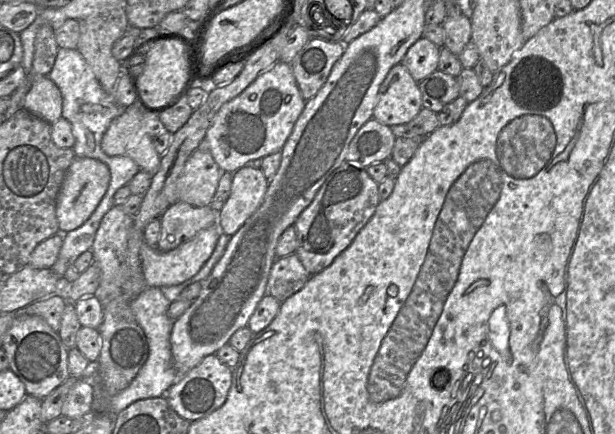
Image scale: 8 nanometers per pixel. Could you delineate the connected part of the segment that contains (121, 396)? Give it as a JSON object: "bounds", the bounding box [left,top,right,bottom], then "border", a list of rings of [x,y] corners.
{"bounds":[90,287,180,415],"border":[[[159,287],[146,288],[131,302],[131,309],[136,321],[143,329],[148,340],[148,359],[130,385],[111,398],[107,397],[104,393],[103,385],[98,375],[94,375],[92,380],[90,380],[94,389],[92,412],[111,412],[113,415],[119,414],[138,400],[165,396],[169,387],[180,378],[171,351],[170,336],[175,320],[168,317],[170,305],[171,302],[166,298],[162,289]]]}

